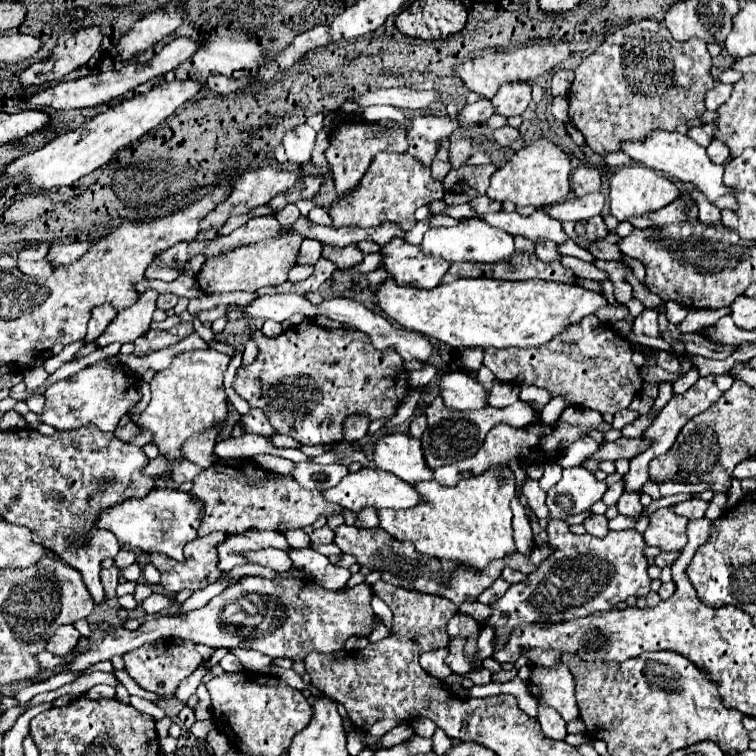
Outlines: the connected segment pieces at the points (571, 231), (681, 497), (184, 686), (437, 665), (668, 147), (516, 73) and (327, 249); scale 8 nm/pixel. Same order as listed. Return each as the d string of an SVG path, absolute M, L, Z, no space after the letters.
M596 216L588 222L564 222L562 228L568 234L568 238L572 238L580 248L586 248L588 244L594 244L608 236L608 228L602 216Z
M676 494L668 497L662 497L658 500L652 501L652 503L645 507L641 515L650 515L659 508L671 506L689 499L692 499L690 494Z
M202 664L200 666L200 670L196 670L192 676L188 676L188 678L184 678L184 682L180 682L180 686L178 686L178 690L176 690L176 698L182 702L182 704L186 704L188 702L188 698L196 692L196 688L198 688L198 684L202 682L202 678L204 678L204 674L208 672L208 668Z
M438 648L438 650L424 652L422 658L420 658L420 666L424 666L424 670L430 672L434 678L444 680L446 676L452 674L452 672L448 670L448 666L444 664L446 656L448 656L448 650L446 650L446 648Z
M652 132L650 138L644 140L644 144L638 142L626 142L624 144L624 152L634 160L640 162L648 168L660 170L664 172L668 178L676 178L680 182L692 184L694 188L698 188L702 194L706 194L706 198L710 202L716 202L722 194L738 194L738 190L734 186L726 186L724 184L724 164L714 164L706 152L706 148L702 148L698 142L694 142L690 136L686 134L678 134L678 132Z
M560 42L560 44L534 44L534 46L520 46L520 48L512 48L512 50L504 50L504 52L488 52L482 54L474 60L468 60L464 64L460 64L456 68L458 76L462 78L462 82L474 90L476 94L484 96L484 98L494 98L494 94L498 92L498 88L502 84L512 84L512 82L532 82L536 78L542 78L546 74L550 74L554 70L556 64L564 62L566 58L570 58L572 52L568 48L568 44Z
M324 246L322 256L328 258L330 262L336 264L338 270L348 270L354 268L364 260L364 254L358 250L358 246L346 246L346 248L336 248L336 246Z

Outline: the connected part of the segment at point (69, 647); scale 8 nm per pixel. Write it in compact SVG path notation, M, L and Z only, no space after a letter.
M60 626L60 630L56 630L56 634L52 636L52 642L48 642L48 652L56 656L68 656L78 644L78 640L80 632L74 626Z

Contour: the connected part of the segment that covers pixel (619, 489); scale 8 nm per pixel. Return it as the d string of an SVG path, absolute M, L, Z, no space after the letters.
M624 480L616 482L614 486L610 486L610 488L606 490L606 496L602 498L606 506L614 506L614 504L618 502L618 498L620 498L620 496L622 496L622 492L624 492L624 484L622 484L622 482L624 482Z

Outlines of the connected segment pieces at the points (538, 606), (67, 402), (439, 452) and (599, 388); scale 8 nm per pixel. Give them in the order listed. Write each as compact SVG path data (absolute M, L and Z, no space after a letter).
M528 478L522 492L528 498L530 508L538 519L549 519L546 531L554 552L544 560L544 564L528 574L520 584L512 584L508 592L490 606L492 614L484 626L494 628L494 650L502 650L508 642L508 636L518 624L558 624L574 618L580 610L580 618L598 612L614 610L618 602L626 602L630 596L646 596L650 592L648 578L648 560L642 554L644 538L636 530L610 532L606 538L592 538L590 534L578 536L569 530L563 520L549 517L544 504L546 492L540 488L538 480Z
M96 362L46 390L46 406L40 420L54 426L56 430L76 430L94 424L100 430L114 432L120 418L130 414L138 400L140 396L136 392L136 386L129 378L114 372L106 362Z
M436 396L432 400L432 404L426 408L424 414L428 418L428 426L426 426L424 436L422 436L422 450L424 450L424 458L428 458L428 466L432 466L434 470L438 466L452 464L452 462L458 462L458 460L474 456L478 452L480 444L484 442L488 430L492 426L496 426L496 424L506 422L510 426L528 426L530 422L540 418L540 412L530 402L524 402L524 400L518 400L516 404L506 406L506 408L492 408L492 406L488 406L484 410L460 412L460 410L446 408L440 396Z
M588 316L568 326L556 334L552 342L538 348L486 348L484 366L502 382L536 384L550 390L552 396L564 396L568 406L584 406L602 414L616 414L618 410L628 408L642 388L640 370L632 362L630 342L596 316Z

